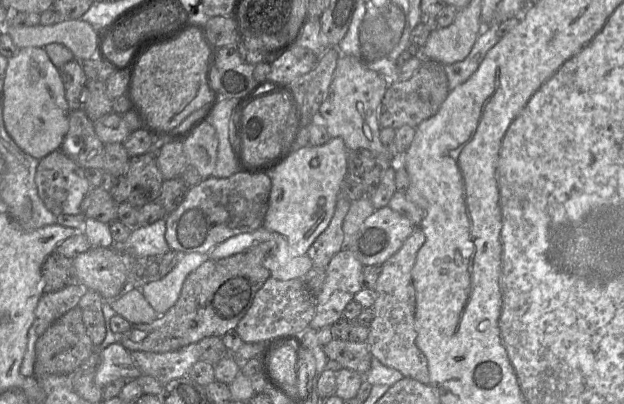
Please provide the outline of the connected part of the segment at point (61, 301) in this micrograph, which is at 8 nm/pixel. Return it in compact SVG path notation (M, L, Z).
M71 281L62 289L43 293L36 305L34 321L28 331L26 351L20 365L20 374L25 377L34 375L35 343L45 330L66 312L78 306L85 288Z

